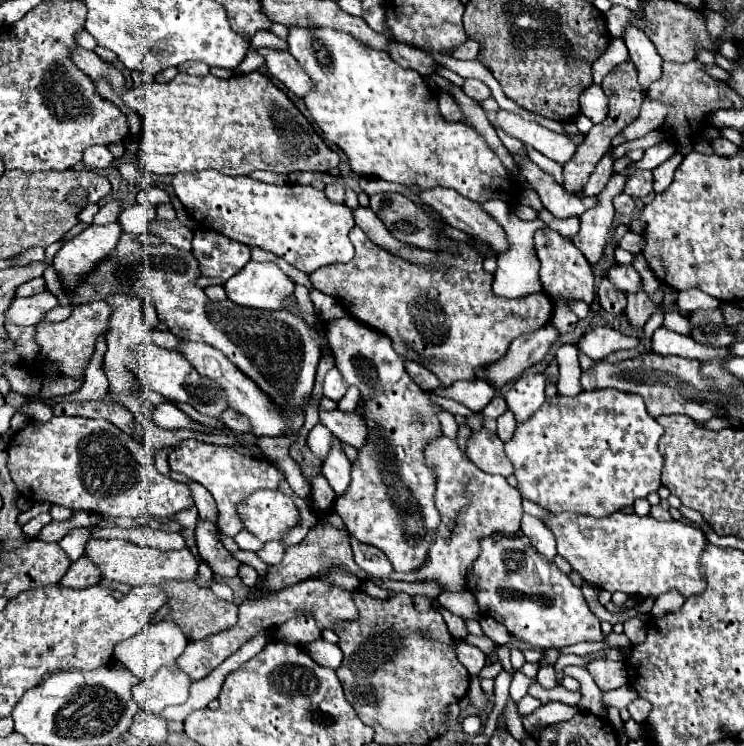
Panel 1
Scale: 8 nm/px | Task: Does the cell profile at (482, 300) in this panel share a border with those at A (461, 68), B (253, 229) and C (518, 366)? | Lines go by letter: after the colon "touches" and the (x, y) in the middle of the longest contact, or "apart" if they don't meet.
A: apart
B: touches (338, 262)
C: touches (515, 338)

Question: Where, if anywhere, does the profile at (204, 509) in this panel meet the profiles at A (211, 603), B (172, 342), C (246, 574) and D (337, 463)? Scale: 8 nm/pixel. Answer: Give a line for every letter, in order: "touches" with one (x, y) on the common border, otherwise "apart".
A: apart
B: apart
C: apart
D: apart

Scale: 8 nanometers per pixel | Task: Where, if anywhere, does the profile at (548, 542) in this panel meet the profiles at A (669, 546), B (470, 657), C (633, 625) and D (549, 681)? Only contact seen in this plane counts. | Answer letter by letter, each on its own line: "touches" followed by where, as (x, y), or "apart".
A: touches (552, 533)
B: apart
C: apart
D: apart

